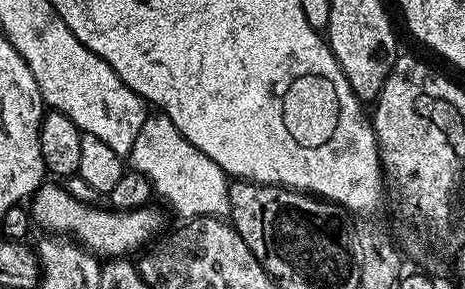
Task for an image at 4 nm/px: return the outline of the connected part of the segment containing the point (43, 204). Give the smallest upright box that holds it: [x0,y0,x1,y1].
[29,184,163,259]

